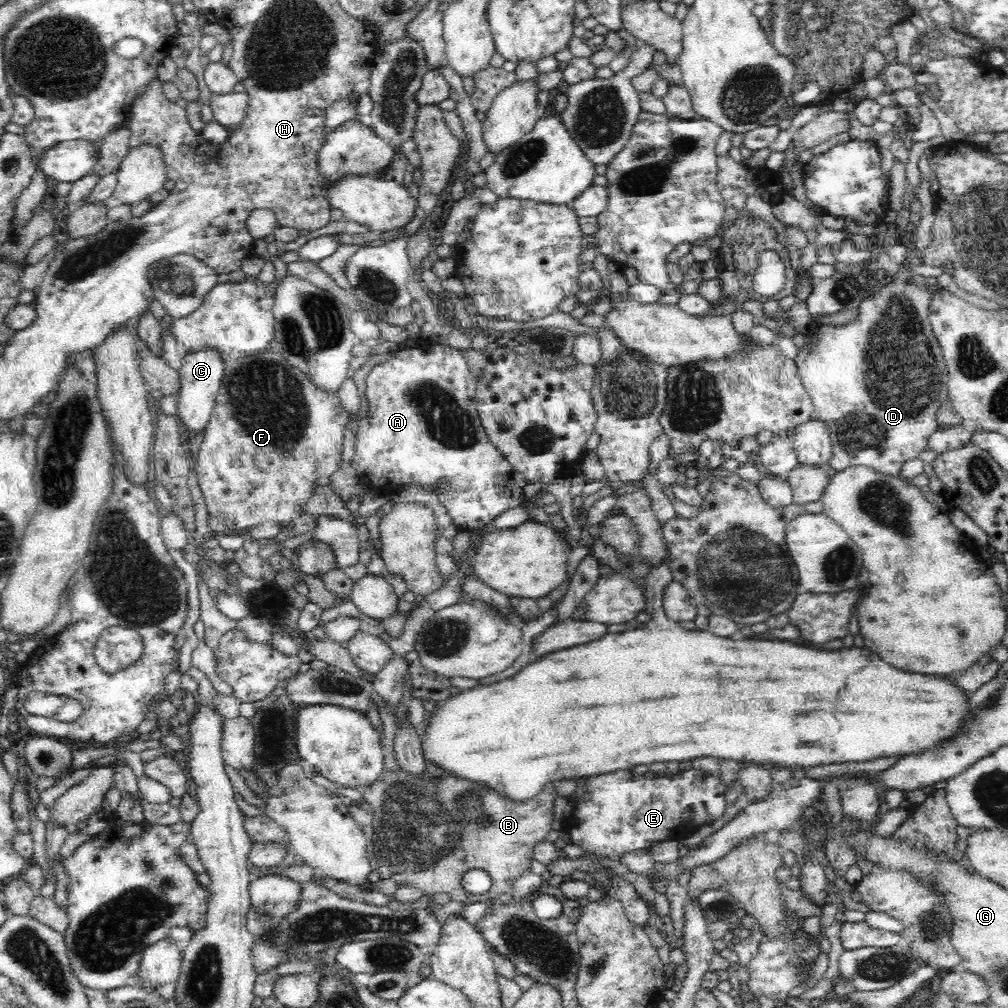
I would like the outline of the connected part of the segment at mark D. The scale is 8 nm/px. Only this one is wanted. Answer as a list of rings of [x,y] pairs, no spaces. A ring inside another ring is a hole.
[[[901,279],[892,280],[880,288],[872,288],[869,296],[864,297],[864,300],[858,306],[858,316],[846,324],[833,326],[832,324],[815,324],[811,323],[809,333],[806,334],[806,340],[802,348],[799,348],[799,353],[795,358],[796,368],[800,373],[800,380],[804,385],[804,390],[808,393],[812,401],[812,418],[824,422],[828,427],[830,438],[832,439],[833,455],[829,460],[829,464],[840,471],[851,466],[861,466],[872,469],[881,475],[887,477],[898,477],[902,466],[919,456],[920,452],[925,450],[926,440],[940,426],[936,424],[936,410],[942,402],[946,401],[948,387],[946,386],[947,366],[939,340],[934,334],[929,314],[931,311],[931,302],[934,294],[930,292],[927,285],[909,284]]]

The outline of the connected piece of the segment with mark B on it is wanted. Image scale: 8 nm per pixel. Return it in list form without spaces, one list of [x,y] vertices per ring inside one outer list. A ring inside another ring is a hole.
[[[400,766],[398,770],[386,770],[383,772],[383,776],[380,777],[374,784],[371,784],[368,788],[364,788],[361,791],[362,798],[360,802],[366,802],[365,807],[372,808],[372,828],[373,836],[370,838],[370,850],[372,850],[372,866],[375,873],[375,878],[393,878],[395,882],[402,883],[408,882],[424,892],[424,895],[436,894],[436,892],[444,892],[448,894],[450,900],[456,900],[456,902],[462,902],[462,904],[468,905],[475,901],[487,901],[503,896],[504,890],[506,890],[506,884],[508,880],[516,878],[526,870],[529,870],[530,860],[533,859],[532,846],[536,844],[538,840],[544,840],[545,835],[552,829],[552,802],[557,797],[556,792],[554,792],[554,786],[552,784],[546,784],[536,796],[530,796],[524,798],[524,800],[516,800],[515,797],[510,797],[506,792],[500,792],[496,788],[492,788],[490,784],[486,784],[480,780],[470,780],[469,778],[464,778],[456,775],[456,773],[450,773],[450,771],[444,772],[442,778],[430,778],[428,774],[424,773],[408,773],[403,766]],[[471,870],[484,870],[484,872],[490,875],[490,888],[488,892],[484,894],[472,894],[468,892],[462,886],[462,878],[464,878],[464,873]]]

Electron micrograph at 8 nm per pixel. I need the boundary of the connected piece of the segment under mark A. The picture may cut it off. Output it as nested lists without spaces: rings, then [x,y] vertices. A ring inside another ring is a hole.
[[[426,342],[424,348],[413,348],[412,351],[408,349],[397,351],[386,362],[371,368],[365,381],[368,401],[367,416],[357,422],[356,434],[354,434],[354,456],[351,463],[356,472],[360,476],[364,476],[364,480],[368,480],[368,484],[377,490],[388,488],[388,484],[395,484],[396,488],[408,488],[408,485],[416,485],[427,492],[432,492],[448,508],[450,516],[454,519],[454,525],[458,527],[459,531],[474,532],[488,525],[494,518],[500,516],[502,512],[522,504],[524,487],[529,483],[525,477],[522,477],[521,472],[518,472],[493,444],[490,444],[488,435],[486,435],[482,428],[482,423],[480,423],[480,417],[476,410],[476,401],[473,398],[476,376],[468,371],[466,363],[467,360],[463,358],[460,350]]]

